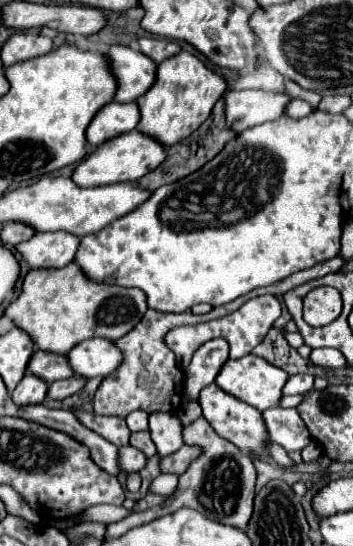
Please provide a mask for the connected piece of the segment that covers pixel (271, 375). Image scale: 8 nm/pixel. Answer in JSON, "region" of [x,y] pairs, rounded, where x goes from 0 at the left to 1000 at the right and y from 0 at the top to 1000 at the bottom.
{"region":[[[700,648],[677,659],[643,659],[620,681],[620,689],[609,692],[609,703],[637,714],[643,722],[711,740],[717,747],[728,751],[756,751],[756,747],[773,747],[785,744],[790,729],[796,729],[796,711],[802,703],[813,700],[819,685],[773,667],[762,667],[751,656],[734,656],[722,648]]]}

